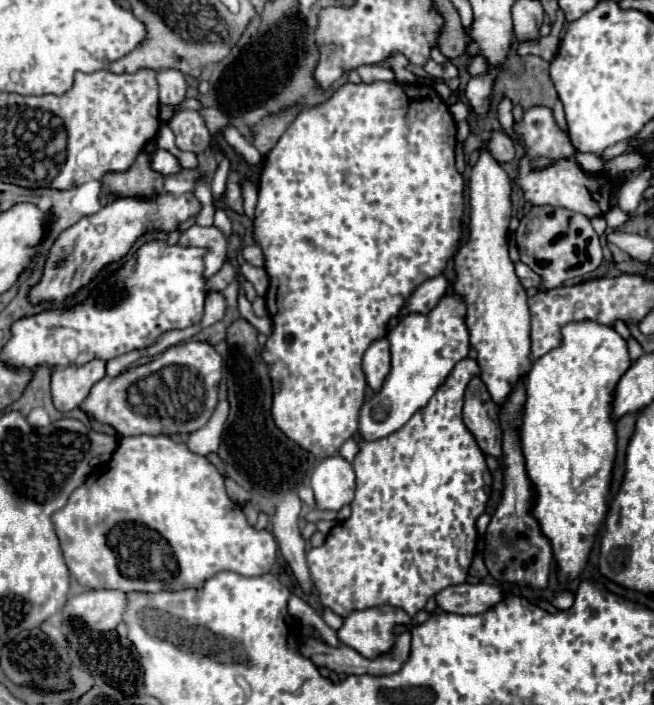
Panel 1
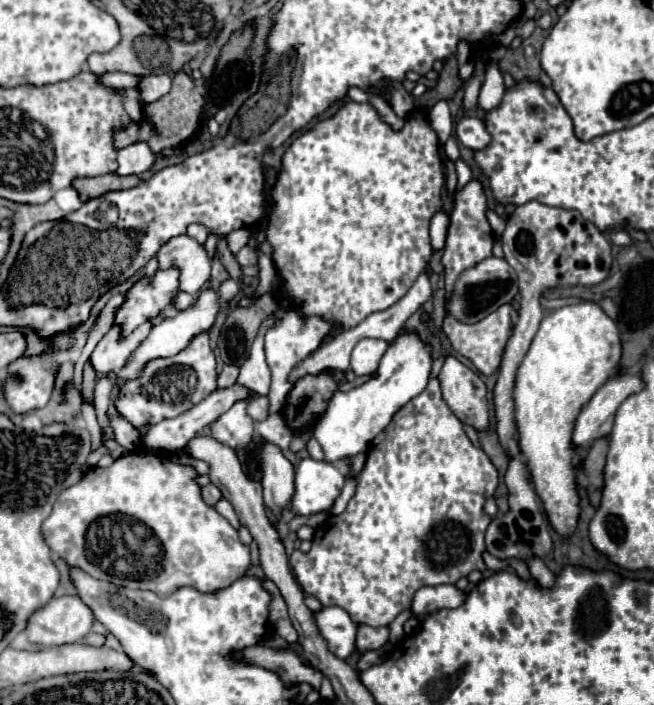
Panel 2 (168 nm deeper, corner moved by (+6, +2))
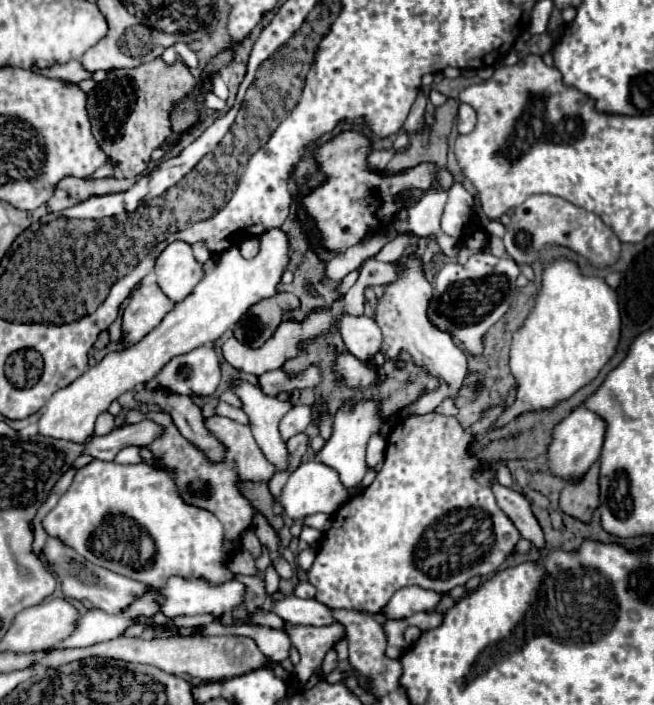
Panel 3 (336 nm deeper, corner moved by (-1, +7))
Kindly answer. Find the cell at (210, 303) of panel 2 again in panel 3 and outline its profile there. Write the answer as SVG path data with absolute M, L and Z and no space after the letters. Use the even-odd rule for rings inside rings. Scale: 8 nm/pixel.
M279 227L269 229L267 233L261 235L261 249L253 259L243 259L237 247L231 247L231 249L223 251L221 257L219 257L217 267L211 269L183 301L175 303L175 309L171 309L171 313L167 313L167 317L161 321L161 325L157 325L139 343L135 343L131 347L125 347L121 351L109 353L101 363L97 363L95 367L89 367L87 373L81 375L77 381L73 381L71 385L55 391L53 397L49 399L49 403L45 405L43 415L37 421L39 433L45 435L45 437L51 437L51 439L65 439L65 441L75 441L75 443L89 441L93 437L93 427L95 427L97 415L107 411L111 401L115 401L125 391L131 391L131 389L151 381L151 377L155 377L159 373L159 369L163 369L163 365L167 365L173 357L185 355L185 353L189 353L191 349L195 349L199 345L209 345L215 339L219 339L225 331L233 329L235 323L241 319L241 315L251 305L259 303L261 299L273 297L277 293L277 287L281 283L283 273L287 271L287 265L289 265L289 233L279 229Z

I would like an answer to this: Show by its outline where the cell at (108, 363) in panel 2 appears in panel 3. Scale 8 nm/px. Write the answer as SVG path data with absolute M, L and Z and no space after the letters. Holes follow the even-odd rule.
M141 283L123 311L123 343L135 345L141 341L173 307L175 303L169 301L155 283Z

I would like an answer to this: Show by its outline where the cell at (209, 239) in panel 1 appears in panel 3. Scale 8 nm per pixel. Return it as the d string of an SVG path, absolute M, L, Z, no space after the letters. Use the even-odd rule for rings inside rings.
M173 241L157 257L155 275L161 291L173 303L179 303L193 291L193 287L201 281L205 273L203 265L195 261L191 245L183 241Z

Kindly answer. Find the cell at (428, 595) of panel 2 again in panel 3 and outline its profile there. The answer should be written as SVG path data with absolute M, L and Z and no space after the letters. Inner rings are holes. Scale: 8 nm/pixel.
M411 585L407 589L395 591L391 601L387 601L387 605L383 607L381 615L385 619L403 619L417 611L435 611L439 599L441 599L439 593Z

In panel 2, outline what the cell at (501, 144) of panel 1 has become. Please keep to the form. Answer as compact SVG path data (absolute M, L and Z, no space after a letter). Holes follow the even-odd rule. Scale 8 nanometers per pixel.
M470 116L462 118L456 124L456 138L472 150L484 150L484 146L488 146L488 142L492 140L484 122L478 118L470 118Z

